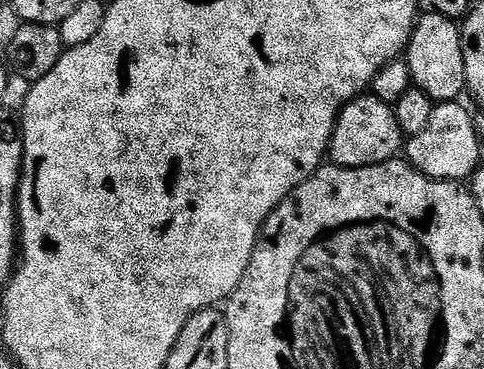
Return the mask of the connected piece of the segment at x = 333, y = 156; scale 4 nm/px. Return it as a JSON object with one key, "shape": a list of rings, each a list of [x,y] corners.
{"shape":[[[370,93],[351,99],[342,109],[328,143],[327,158],[338,167],[373,167],[391,163],[401,154],[406,136],[398,125],[393,104],[378,101]]]}

